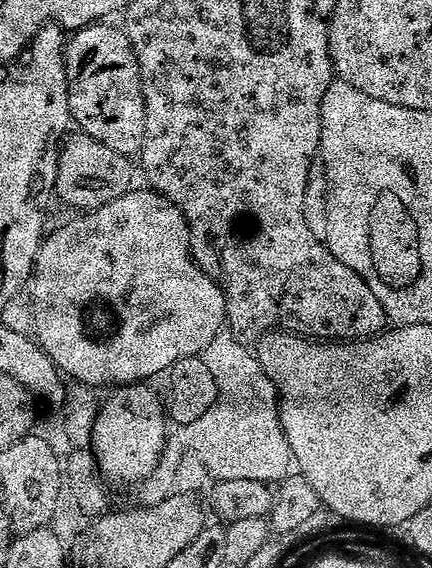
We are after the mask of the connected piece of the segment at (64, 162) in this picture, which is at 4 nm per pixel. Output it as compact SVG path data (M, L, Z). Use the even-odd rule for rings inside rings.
M75 130L68 135L59 149L59 165L57 166L57 182L55 183L55 196L63 204L76 208L76 213L86 214L94 212L101 206L109 206L117 198L124 196L126 192L132 191L137 176L135 168L130 159L117 150L109 150L109 146L101 146L97 138L89 134Z

